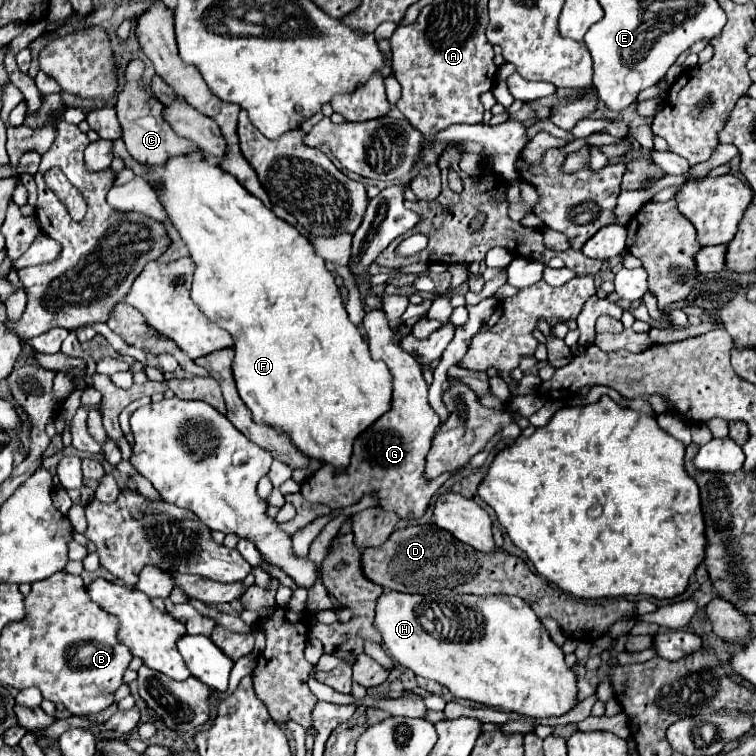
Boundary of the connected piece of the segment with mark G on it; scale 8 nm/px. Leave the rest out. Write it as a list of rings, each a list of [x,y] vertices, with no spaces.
[[[368,311],[364,317],[364,329],[370,337],[372,357],[386,361],[394,375],[392,409],[356,439],[352,463],[348,469],[334,471],[332,465],[320,467],[314,477],[300,485],[300,493],[306,501],[324,503],[332,509],[350,507],[364,495],[376,495],[378,507],[394,511],[400,519],[420,519],[426,513],[430,499],[451,477],[451,473],[444,473],[434,479],[424,477],[426,455],[432,447],[434,431],[438,429],[440,419],[428,405],[428,387],[422,377],[422,367],[410,353],[400,349],[398,341],[394,341],[396,331],[388,327],[384,311]]]

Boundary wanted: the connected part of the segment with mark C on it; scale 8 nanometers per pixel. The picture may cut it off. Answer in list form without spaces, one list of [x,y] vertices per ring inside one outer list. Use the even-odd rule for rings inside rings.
[[[134,59],[128,65],[128,69],[126,69],[126,87],[118,95],[118,105],[116,105],[116,113],[118,113],[122,131],[124,131],[122,139],[126,143],[128,153],[142,165],[162,165],[162,163],[166,163],[166,159],[170,159],[174,155],[202,153],[202,149],[196,143],[190,143],[188,139],[176,135],[172,131],[172,127],[162,119],[160,111],[164,109],[164,105],[140,87],[142,71],[144,71],[144,63],[140,59]]]

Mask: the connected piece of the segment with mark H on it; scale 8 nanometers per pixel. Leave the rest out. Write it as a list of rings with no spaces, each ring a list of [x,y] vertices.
[[[384,591],[382,597],[378,599],[376,605],[376,627],[382,633],[386,651],[390,657],[394,657],[402,667],[412,669],[418,677],[424,679],[434,679],[440,685],[448,687],[450,693],[458,699],[468,699],[486,707],[496,707],[496,709],[504,709],[504,711],[512,711],[524,717],[532,717],[532,719],[544,719],[544,717],[560,717],[566,715],[568,711],[572,711],[576,707],[576,673],[566,665],[564,661],[564,651],[562,647],[558,647],[552,639],[550,633],[544,629],[544,625],[540,623],[540,619],[536,617],[536,613],[532,611],[532,607],[522,601],[520,597],[510,597],[510,595],[488,595],[488,597],[478,597],[478,595],[454,595],[452,599],[444,599],[440,601],[440,597],[434,599],[434,595],[408,595],[408,593],[396,593],[396,591]]]

